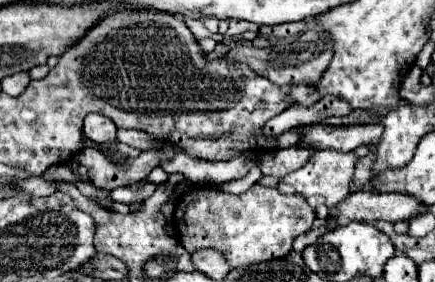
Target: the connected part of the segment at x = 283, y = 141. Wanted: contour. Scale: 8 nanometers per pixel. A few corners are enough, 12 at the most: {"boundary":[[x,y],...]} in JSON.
{"boundary":[[289,130],[276,138],[279,149],[296,146],[299,135]]}

